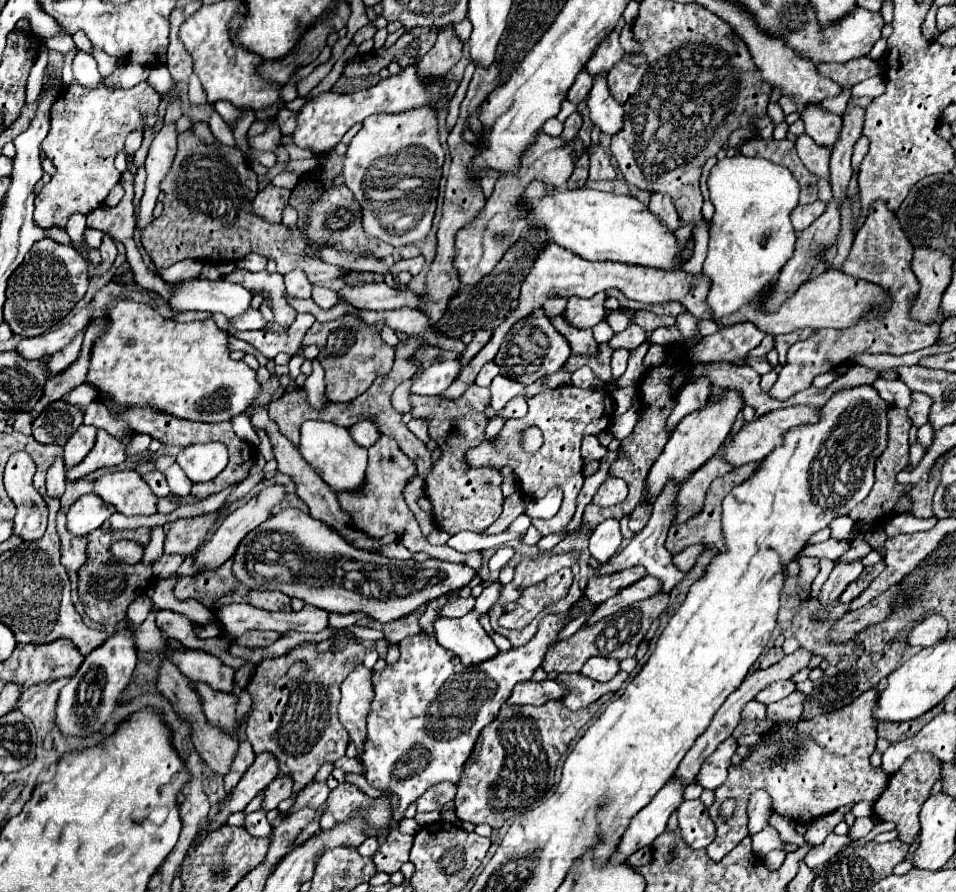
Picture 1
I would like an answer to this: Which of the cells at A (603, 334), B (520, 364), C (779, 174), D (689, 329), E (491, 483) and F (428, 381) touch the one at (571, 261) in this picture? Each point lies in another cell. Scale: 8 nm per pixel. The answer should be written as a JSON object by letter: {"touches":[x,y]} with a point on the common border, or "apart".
{"A":"apart","B":{"touches":[511,328]},"C":{"touches":[706,295]},"D":{"touches":[692,314]},"E":{"touches":[459,396]},"F":{"touches":[451,384]}}

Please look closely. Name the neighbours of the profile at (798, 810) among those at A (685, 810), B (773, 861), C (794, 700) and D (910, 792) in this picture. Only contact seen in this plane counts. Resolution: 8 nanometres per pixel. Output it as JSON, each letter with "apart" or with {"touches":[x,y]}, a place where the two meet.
{"A":{"touches":[714,826]},"B":"apart","C":{"touches":[787,721]},"D":{"touches":[883,790]}}

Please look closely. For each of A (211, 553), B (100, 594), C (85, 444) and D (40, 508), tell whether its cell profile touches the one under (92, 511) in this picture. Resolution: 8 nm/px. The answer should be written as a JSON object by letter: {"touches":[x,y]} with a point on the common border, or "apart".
{"A":"apart","B":{"touches":[92,531]},"C":"apart","D":"apart"}

